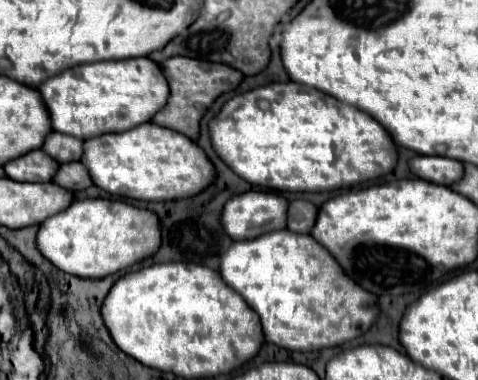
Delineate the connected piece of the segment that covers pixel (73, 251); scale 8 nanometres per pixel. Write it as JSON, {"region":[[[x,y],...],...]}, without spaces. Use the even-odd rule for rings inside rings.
{"region":[[[76,199],[64,211],[40,223],[36,247],[56,269],[88,279],[100,279],[152,255],[160,245],[156,215],[112,199]]]}

